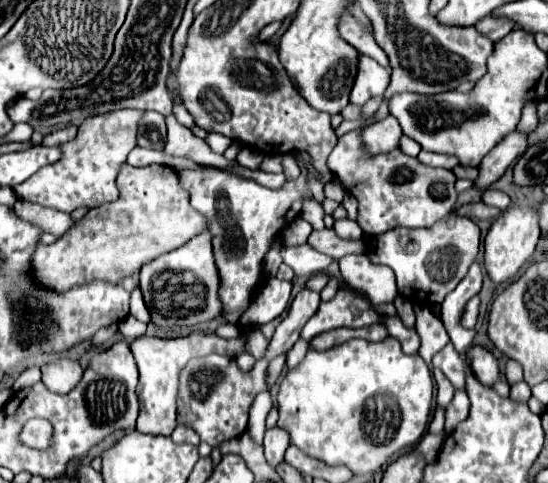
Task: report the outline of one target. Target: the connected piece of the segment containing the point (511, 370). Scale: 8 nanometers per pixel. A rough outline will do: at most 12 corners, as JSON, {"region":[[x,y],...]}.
{"region":[[515,360],[505,366],[509,384],[523,380],[523,368]]}

